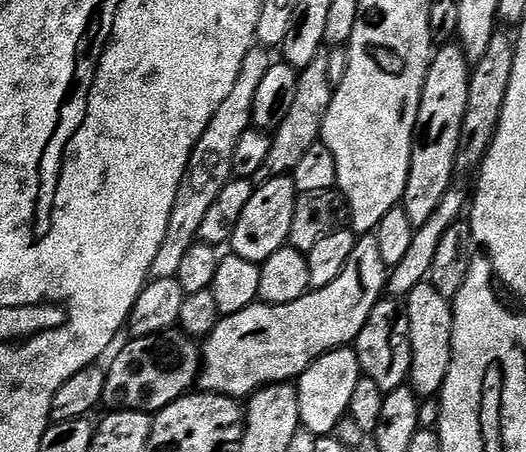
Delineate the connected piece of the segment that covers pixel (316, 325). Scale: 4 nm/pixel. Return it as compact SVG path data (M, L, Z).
M364 236L357 241L354 252L338 280L326 284L326 288L312 290L290 304L253 304L234 315L221 317L214 332L210 332L202 342L199 389L205 394L224 394L227 398L244 400L255 394L261 386L288 384L298 379L323 354L355 343L370 312L385 293L389 273L389 266L379 255L376 237Z

